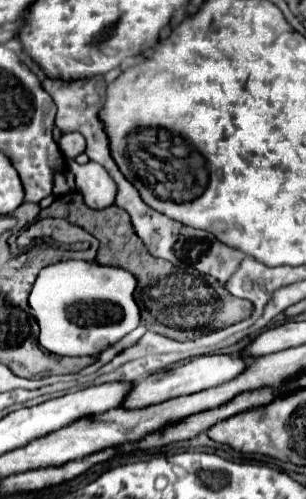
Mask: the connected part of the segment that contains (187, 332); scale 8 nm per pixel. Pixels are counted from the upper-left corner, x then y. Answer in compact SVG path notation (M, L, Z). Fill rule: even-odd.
M72 191L66 197L56 199L48 209L48 215L64 217L70 223L86 229L100 241L100 249L96 255L96 263L100 265L118 265L128 269L136 275L138 287L140 287L140 315L142 325L148 331L154 331L158 335L170 337L174 341L194 341L202 335L208 335L212 331L224 329L228 325L234 325L242 319L248 319L252 315L254 305L246 299L238 299L226 291L226 287L204 273L178 269L170 265L170 261L162 261L158 257L152 257L148 249L144 247L142 239L134 233L130 215L120 209L118 205L110 205L106 209L90 209L82 201L82 195L78 191Z

